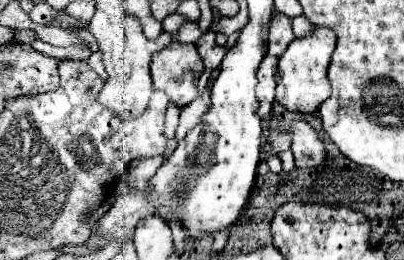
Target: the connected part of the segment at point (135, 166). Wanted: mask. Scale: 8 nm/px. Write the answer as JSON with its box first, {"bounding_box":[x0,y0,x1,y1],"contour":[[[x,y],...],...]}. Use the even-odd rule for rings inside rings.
{"bounding_box":[127,155,164,192],"contour":[[[158,155],[152,157],[151,159],[147,160],[147,158],[140,158],[134,160],[128,169],[128,178],[127,183],[132,190],[136,190],[142,192],[148,186],[148,180],[155,174],[157,169],[163,164],[164,158],[162,155]]]}

